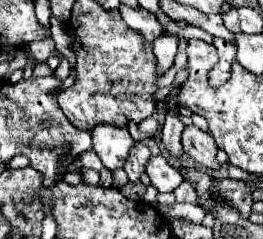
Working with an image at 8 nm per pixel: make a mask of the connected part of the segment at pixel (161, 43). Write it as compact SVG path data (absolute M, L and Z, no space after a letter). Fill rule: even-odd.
M162 34L155 40L155 55L158 60L156 68L160 74L164 74L174 64L176 42L179 42L179 38L168 34Z

